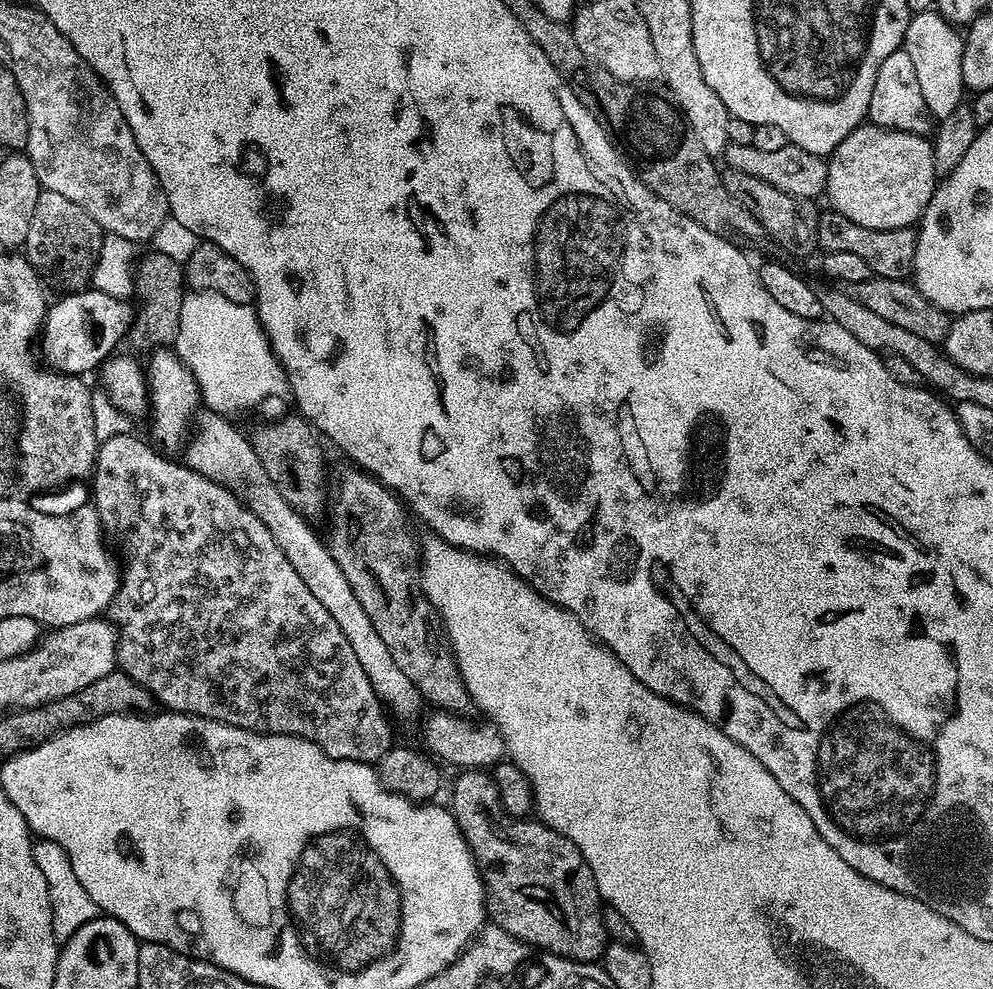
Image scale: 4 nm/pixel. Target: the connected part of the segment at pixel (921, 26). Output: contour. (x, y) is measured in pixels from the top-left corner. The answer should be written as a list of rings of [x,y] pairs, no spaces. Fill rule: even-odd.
[[[935,10],[917,12],[904,25],[902,50],[910,54],[910,62],[914,62],[914,75],[918,78],[922,98],[926,98],[926,106],[937,121],[961,108],[963,100],[960,99],[966,96],[962,78],[964,36],[956,32],[959,31]]]

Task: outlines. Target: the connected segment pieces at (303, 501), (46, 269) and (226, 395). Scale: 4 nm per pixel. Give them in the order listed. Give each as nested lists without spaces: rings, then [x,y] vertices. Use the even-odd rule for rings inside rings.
[[[293,414],[258,427],[250,436],[251,444],[278,494],[298,515],[309,522],[323,517],[328,504],[324,486],[324,458],[316,430],[303,416]]]
[[[41,191],[38,206],[34,206],[34,218],[30,218],[30,230],[22,245],[32,267],[41,277],[53,280],[64,294],[87,289],[92,283],[92,271],[100,256],[102,230],[78,202],[62,198],[62,194]]]
[[[193,291],[182,302],[182,318],[174,351],[200,387],[200,399],[221,414],[244,412],[267,396],[285,391],[286,377],[268,345],[264,325],[252,304],[239,305],[213,292]]]

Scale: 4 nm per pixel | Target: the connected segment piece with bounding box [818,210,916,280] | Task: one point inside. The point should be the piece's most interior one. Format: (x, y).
(890, 253)

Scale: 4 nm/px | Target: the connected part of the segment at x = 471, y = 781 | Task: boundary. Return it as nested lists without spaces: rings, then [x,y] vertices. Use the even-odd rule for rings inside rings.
[[[464,770],[459,775],[452,788],[450,811],[472,857],[482,869],[487,919],[523,944],[533,949],[541,948],[541,953],[561,956],[567,960],[599,961],[610,943],[610,937],[604,925],[600,891],[578,846],[539,819],[509,816],[500,804],[496,783],[487,771]]]

